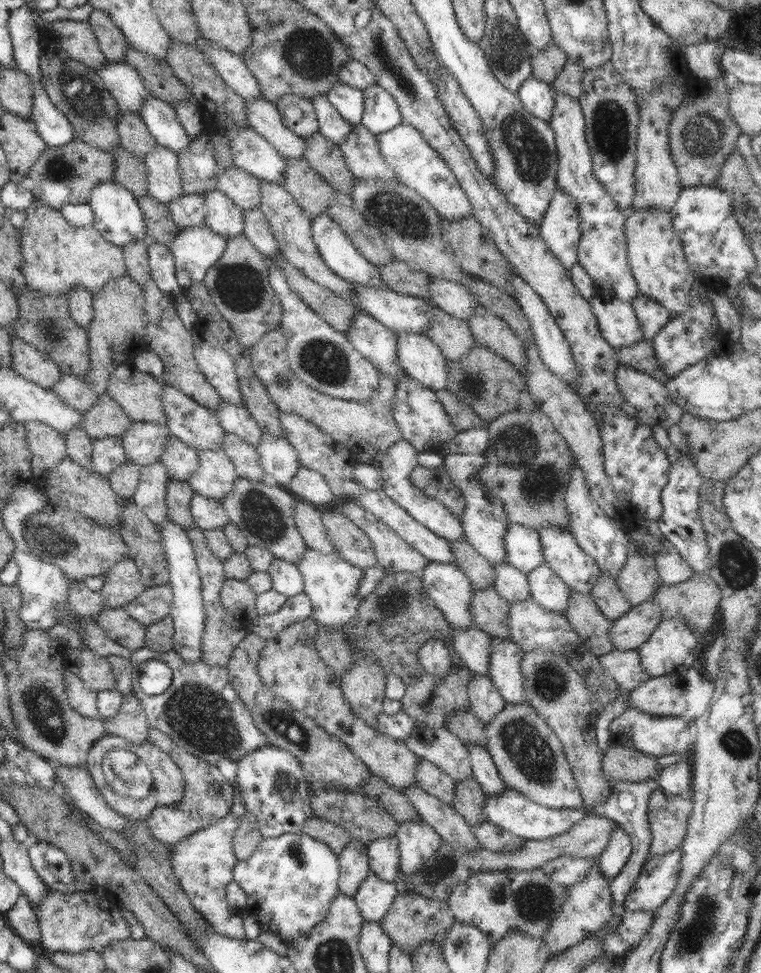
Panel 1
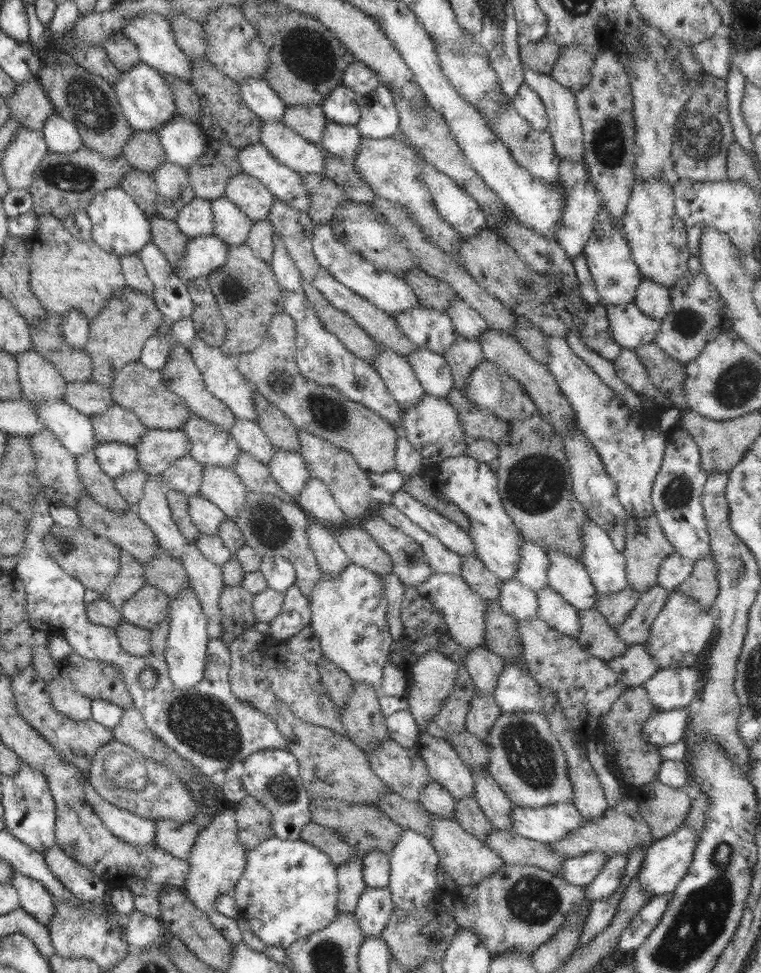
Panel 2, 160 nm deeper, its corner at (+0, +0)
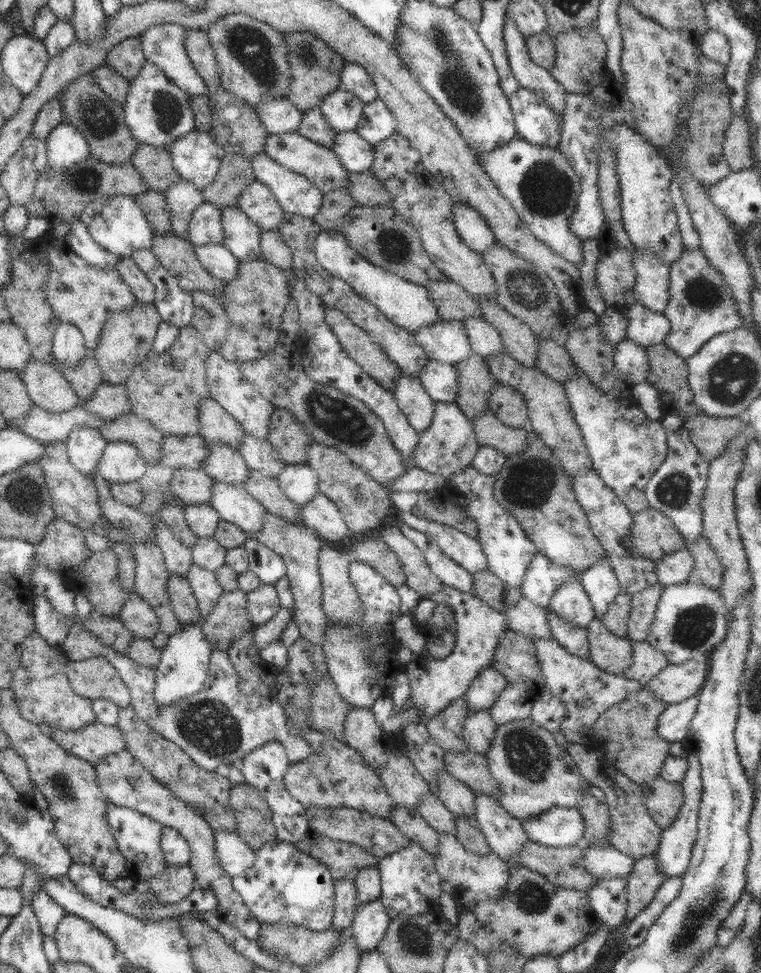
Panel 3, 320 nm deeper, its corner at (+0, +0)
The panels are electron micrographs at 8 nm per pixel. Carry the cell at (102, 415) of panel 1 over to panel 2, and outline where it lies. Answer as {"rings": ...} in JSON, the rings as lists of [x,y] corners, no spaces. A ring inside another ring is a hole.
{"rings":[[[113,404],[106,412],[90,418],[98,443],[119,442],[135,447],[147,431],[135,412]]]}

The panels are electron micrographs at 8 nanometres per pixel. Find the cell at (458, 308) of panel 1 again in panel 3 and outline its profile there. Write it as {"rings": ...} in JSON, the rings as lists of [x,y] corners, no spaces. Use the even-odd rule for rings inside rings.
{"rings":[[[467,318],[463,322],[472,353],[485,358],[502,353],[504,349],[498,332],[484,318]]]}

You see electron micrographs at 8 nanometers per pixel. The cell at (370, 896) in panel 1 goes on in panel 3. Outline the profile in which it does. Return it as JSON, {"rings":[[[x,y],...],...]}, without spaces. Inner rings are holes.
{"rings":[[[373,900],[357,906],[348,931],[356,941],[357,949],[361,954],[377,948],[386,934],[391,919],[381,900]]]}

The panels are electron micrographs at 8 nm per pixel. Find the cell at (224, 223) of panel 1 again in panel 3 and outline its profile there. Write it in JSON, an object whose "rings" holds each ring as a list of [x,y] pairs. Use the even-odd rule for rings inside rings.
{"rings":[[[237,207],[220,210],[224,241],[222,245],[240,262],[261,259],[260,232],[252,220]]]}

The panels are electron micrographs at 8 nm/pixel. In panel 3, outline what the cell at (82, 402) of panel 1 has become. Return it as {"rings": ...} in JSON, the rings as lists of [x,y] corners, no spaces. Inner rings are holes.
{"rings":[[[99,384],[95,393],[88,400],[80,400],[80,404],[88,412],[112,420],[120,415],[130,414],[132,407],[124,385]]]}

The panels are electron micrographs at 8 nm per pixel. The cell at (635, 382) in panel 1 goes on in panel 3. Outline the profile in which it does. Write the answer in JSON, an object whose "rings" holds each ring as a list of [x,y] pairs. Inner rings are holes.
{"rings":[[[622,340],[615,347],[614,364],[632,385],[644,383],[649,375],[650,365],[646,350],[630,340]]]}

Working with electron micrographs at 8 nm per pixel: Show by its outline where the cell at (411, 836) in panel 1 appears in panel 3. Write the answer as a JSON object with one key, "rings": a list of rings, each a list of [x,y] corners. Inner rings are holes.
{"rings":[[[410,841],[402,850],[382,857],[377,862],[381,878],[379,900],[388,916],[396,918],[404,915],[423,915],[432,912],[432,906],[443,893],[435,860],[417,842]]]}

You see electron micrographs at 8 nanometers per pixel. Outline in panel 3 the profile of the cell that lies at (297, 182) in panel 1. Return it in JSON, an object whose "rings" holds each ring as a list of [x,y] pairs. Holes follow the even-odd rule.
{"rings":[[[346,187],[324,192],[322,194],[322,207],[320,207],[318,215],[312,220],[314,220],[321,229],[339,231],[341,218],[356,206],[358,206],[357,202],[349,196]]]}

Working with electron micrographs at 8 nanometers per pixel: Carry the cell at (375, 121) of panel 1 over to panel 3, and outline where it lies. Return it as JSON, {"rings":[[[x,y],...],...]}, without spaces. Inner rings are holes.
{"rings":[[[378,96],[372,102],[363,103],[362,120],[355,131],[374,146],[396,133],[396,125],[394,115]]]}

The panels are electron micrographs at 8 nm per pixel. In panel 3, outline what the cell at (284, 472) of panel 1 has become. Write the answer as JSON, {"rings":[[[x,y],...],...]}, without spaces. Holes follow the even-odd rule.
{"rings":[[[285,463],[278,474],[277,482],[282,492],[297,505],[310,502],[318,490],[318,478],[315,470],[304,463]]]}

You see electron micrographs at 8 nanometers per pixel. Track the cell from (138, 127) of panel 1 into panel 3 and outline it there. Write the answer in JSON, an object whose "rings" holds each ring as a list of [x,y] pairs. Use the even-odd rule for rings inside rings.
{"rings":[[[139,144],[131,160],[150,190],[164,193],[181,178],[172,164],[168,149]]]}

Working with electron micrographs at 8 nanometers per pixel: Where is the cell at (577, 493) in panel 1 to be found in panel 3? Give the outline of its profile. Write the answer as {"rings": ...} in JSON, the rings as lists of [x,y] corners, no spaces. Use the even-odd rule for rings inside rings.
{"rings":[[[607,554],[580,574],[580,582],[592,601],[595,618],[602,621],[608,605],[620,593],[620,585]]]}

